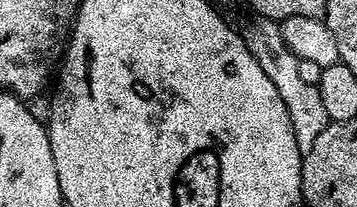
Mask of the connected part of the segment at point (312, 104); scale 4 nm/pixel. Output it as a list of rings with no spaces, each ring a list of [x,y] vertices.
[[[256,16],[254,20],[251,30],[246,30],[245,33],[247,46],[257,59],[257,63],[261,63],[261,71],[269,75],[273,87],[277,87],[278,93],[281,94],[281,100],[285,102],[285,111],[289,111],[289,123],[293,123],[293,135],[297,147],[300,153],[307,153],[309,147],[313,147],[317,135],[321,135],[321,131],[325,131],[325,127],[329,124],[321,100],[321,91],[314,80],[307,81],[306,75],[303,74],[304,66],[299,58],[293,55],[293,51],[283,46],[279,22],[261,16]]]

